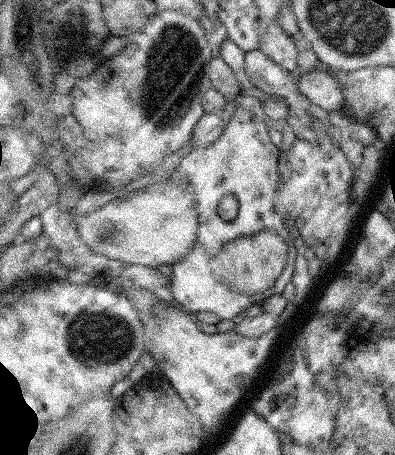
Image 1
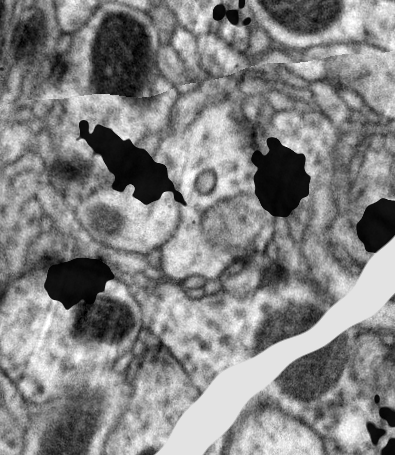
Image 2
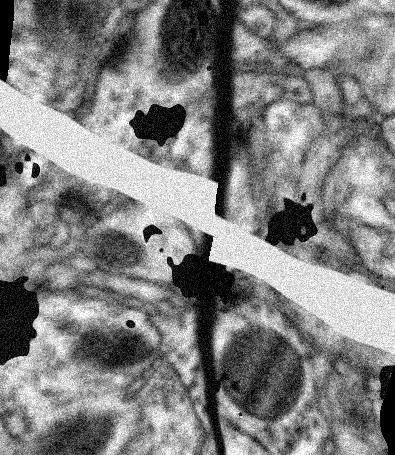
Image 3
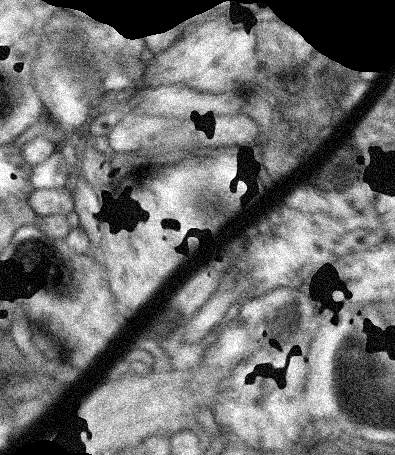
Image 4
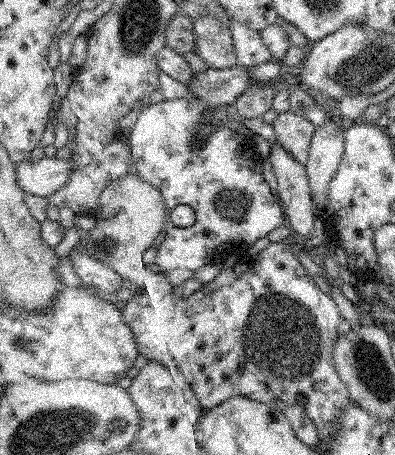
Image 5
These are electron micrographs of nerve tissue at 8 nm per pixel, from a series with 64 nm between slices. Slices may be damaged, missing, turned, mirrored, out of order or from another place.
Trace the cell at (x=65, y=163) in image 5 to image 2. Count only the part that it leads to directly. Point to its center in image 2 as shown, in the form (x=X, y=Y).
(x=13, y=138)

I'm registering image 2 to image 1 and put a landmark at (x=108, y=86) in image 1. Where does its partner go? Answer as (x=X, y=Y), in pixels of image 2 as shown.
(x=62, y=80)

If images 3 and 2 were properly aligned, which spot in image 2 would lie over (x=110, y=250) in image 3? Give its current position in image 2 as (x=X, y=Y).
(x=102, y=222)

